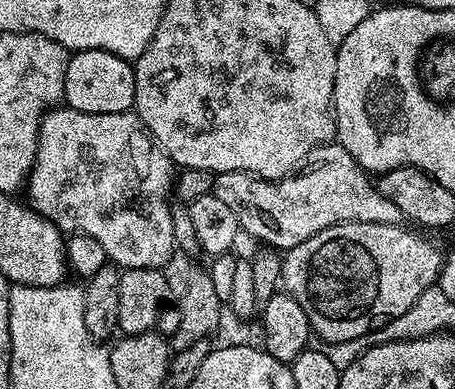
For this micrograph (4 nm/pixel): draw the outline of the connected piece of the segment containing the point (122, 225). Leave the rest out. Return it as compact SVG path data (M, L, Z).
M52 108L40 121L39 148L25 193L31 197L31 209L48 218L64 235L93 236L114 265L123 270L162 270L177 252L171 215L176 177L171 158L152 138L138 114L86 114L70 108Z

